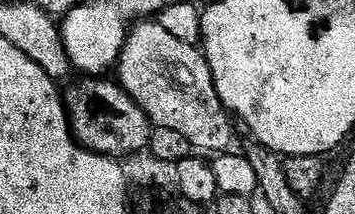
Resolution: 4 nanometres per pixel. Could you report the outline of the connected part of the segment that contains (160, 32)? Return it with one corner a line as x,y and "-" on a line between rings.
140,20
138,23
132,24
127,41
123,44
117,66
118,73
118,84
122,85
123,90
135,100
137,107
141,107
141,111
145,111
152,126
169,127
173,131
181,131
181,135
185,135
185,139
189,139
191,148
195,151
208,149
211,155
218,155
232,148
231,140
235,137
234,131
231,130
232,118
217,95
211,68
199,45
190,45
181,39
176,39
171,32
165,31
165,27
159,25
158,20

